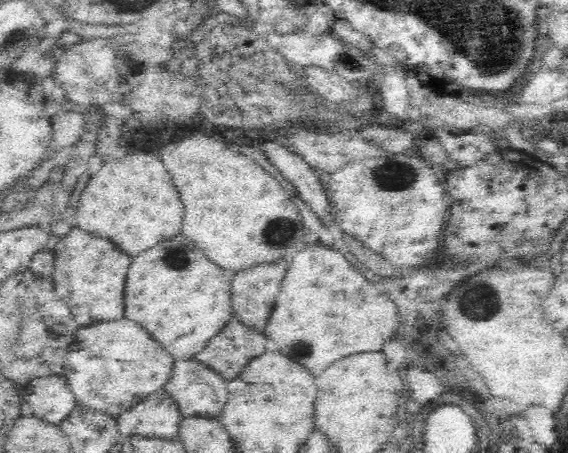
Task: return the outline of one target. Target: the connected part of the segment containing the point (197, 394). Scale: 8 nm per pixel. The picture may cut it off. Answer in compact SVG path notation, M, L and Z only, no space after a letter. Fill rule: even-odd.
M193 357L191 359L181 359L181 361L175 361L173 363L173 369L171 369L171 377L169 381L165 383L165 389L167 393L171 395L171 399L179 405L183 417L191 417L191 415L197 415L197 417L219 417L225 409L225 401L229 397L229 389L227 389L227 381L221 379L213 369L209 369L207 365L195 361Z

